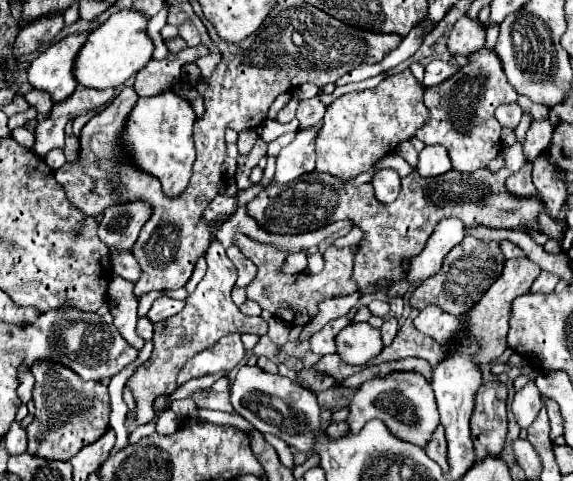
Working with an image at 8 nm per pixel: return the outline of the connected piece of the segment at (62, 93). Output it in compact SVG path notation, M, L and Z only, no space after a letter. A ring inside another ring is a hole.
M90 31L72 33L40 53L28 69L28 81L32 87L48 91L54 103L66 99L78 85L74 63L88 35Z

